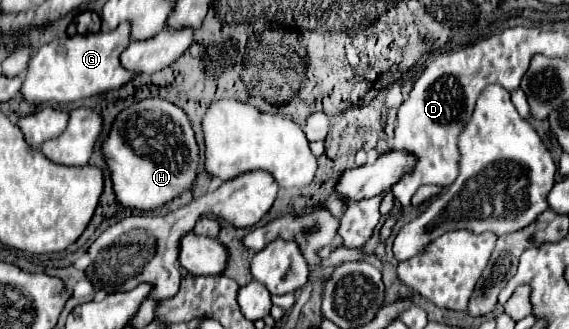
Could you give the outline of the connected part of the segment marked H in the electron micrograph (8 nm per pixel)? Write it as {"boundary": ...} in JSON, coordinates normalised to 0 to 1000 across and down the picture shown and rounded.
{"boundary":[[[253,301],[214,337],[179,441],[197,520],[200,587],[218,629],[267,641],[334,581],[348,532],[351,447],[323,331],[288,301]]]}

